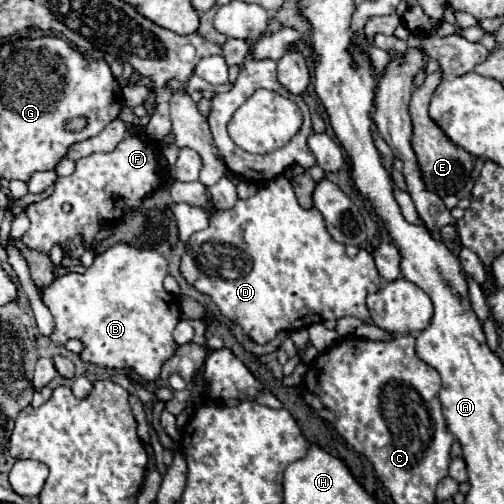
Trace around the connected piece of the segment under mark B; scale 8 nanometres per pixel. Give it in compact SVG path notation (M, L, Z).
M116 244L104 250L94 258L94 264L84 274L70 272L56 278L48 288L44 288L42 302L54 316L54 332L50 334L50 340L56 346L62 346L66 344L66 340L78 338L84 344L84 350L80 354L82 362L96 364L100 368L134 370L144 382L156 382L162 364L170 360L178 348L172 338L172 330L180 320L180 304L162 286L166 274L166 258L156 250L138 250L126 244Z

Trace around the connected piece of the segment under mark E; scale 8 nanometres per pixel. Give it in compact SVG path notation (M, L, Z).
M434 72L430 76L426 76L424 84L420 88L414 90L412 94L412 100L410 100L410 116L412 116L412 126L414 126L414 134L412 134L412 150L416 154L416 160L418 160L418 166L420 166L420 172L422 172L422 180L426 184L426 190L438 194L440 198L448 196L448 194L456 194L460 192L466 182L470 180L470 174L472 174L472 164L474 164L474 158L464 152L462 148L456 148L446 136L444 132L440 130L438 124L434 124L434 120L428 116L428 104L430 104L430 98L432 98L432 92L436 90L436 84L440 84L442 76L440 72Z

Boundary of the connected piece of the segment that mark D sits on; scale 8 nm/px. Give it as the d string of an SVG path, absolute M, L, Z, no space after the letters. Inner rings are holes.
M286 176L274 178L272 184L260 188L260 190L258 190L254 196L250 196L248 200L238 200L236 206L234 206L232 210L226 210L226 212L224 212L224 210L216 210L216 208L210 206L210 192L208 192L208 188L206 188L202 182L178 182L178 180L176 180L176 182L170 186L170 196L172 196L174 202L184 202L184 198L190 198L190 200L188 200L190 206L206 208L208 214L210 214L210 224L208 224L208 228L196 232L196 234L188 240L186 252L184 252L182 258L180 258L180 274L182 274L184 280L186 280L190 286L194 286L198 292L210 296L210 300L220 308L220 312L222 312L228 320L240 324L242 330L244 330L244 334L250 336L254 342L266 344L266 342L270 342L280 330L286 330L286 332L288 332L288 330L308 328L310 324L324 322L324 320L338 320L338 318L342 318L342 316L354 316L354 318L360 318L360 320L368 320L366 296L372 294L372 292L376 292L376 290L380 288L380 284L382 284L380 276L376 274L376 266L374 266L372 256L370 256L366 250L360 250L360 258L348 258L348 256L346 256L346 250L344 250L344 244L336 244L336 242L332 240L332 236L328 236L328 230L326 230L326 224L324 224L324 218L320 216L320 212L316 212L316 208L304 210L304 208L298 204L296 194L294 194L294 190L292 190L292 184L290 184L290 180L288 180Z

